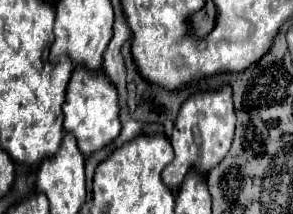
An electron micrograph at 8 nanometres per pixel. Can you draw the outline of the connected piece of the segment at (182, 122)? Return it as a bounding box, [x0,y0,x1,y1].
[161,86,235,190]

